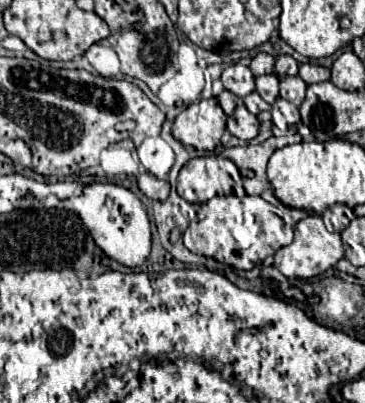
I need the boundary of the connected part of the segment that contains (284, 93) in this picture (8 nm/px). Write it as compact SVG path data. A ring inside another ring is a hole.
M299 76L281 78L281 92L279 92L279 96L289 100L289 102L293 102L295 106L301 106L301 102L305 98L305 90L307 90L307 84Z

